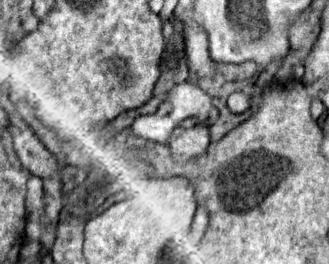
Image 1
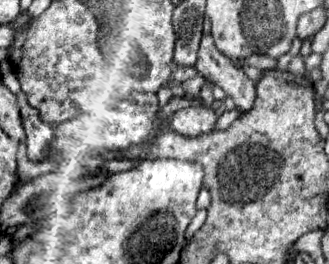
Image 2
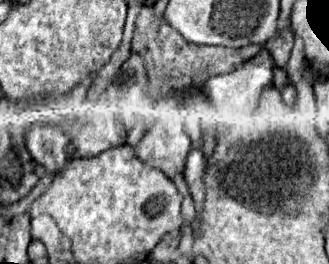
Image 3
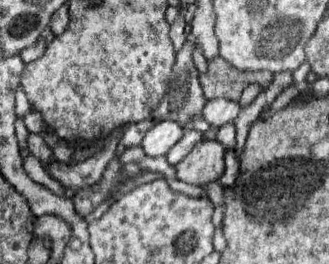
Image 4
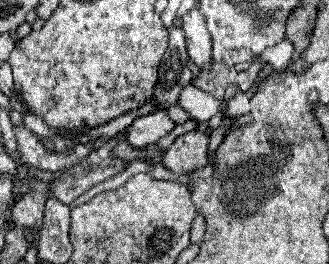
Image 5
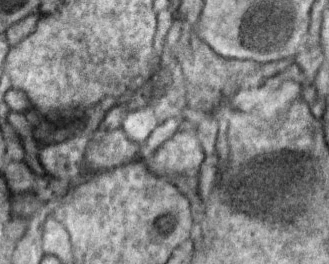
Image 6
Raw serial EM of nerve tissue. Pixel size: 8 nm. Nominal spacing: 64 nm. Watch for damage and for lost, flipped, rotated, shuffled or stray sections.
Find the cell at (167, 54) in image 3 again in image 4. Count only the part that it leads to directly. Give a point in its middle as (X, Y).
(222, 81)

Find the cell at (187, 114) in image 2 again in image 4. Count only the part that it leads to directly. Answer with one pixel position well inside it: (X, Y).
(205, 164)

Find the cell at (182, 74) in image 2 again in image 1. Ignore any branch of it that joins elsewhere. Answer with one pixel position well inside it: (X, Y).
(152, 107)

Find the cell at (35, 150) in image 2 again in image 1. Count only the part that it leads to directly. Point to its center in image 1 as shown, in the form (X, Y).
(53, 194)

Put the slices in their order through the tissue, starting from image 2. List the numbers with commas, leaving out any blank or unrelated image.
2, 1, 5, 4, 6, 3

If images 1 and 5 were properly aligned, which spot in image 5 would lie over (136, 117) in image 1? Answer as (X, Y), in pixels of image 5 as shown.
(137, 117)

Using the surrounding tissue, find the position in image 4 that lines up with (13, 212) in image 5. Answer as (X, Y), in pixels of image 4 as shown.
(32, 226)

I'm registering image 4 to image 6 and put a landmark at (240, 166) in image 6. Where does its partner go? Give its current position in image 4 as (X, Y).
(261, 177)

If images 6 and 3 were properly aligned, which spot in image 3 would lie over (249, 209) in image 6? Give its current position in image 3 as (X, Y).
(236, 193)

